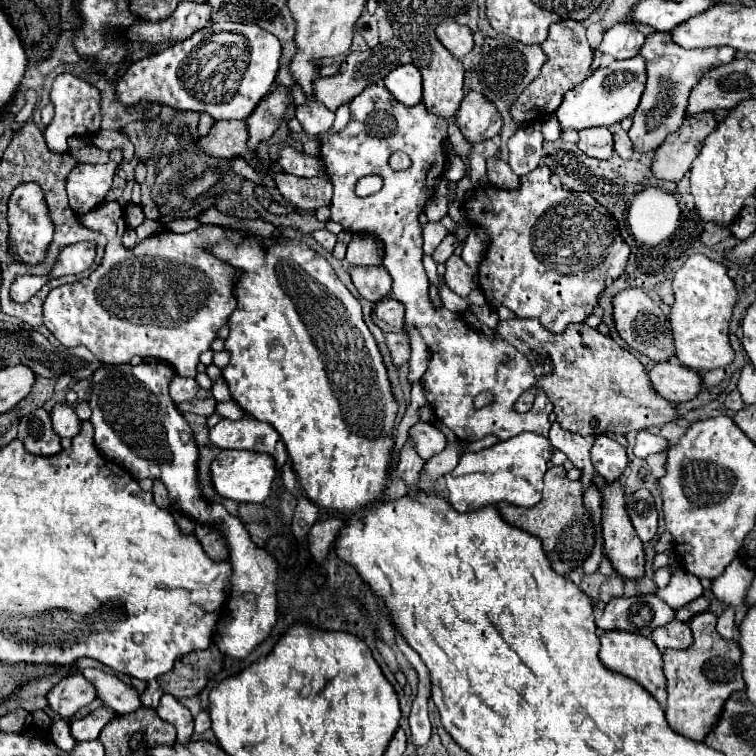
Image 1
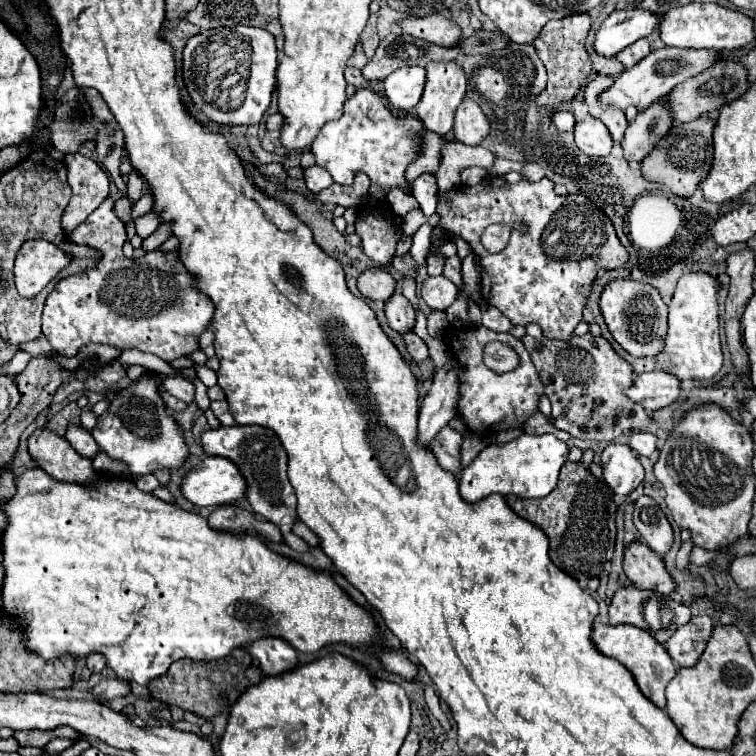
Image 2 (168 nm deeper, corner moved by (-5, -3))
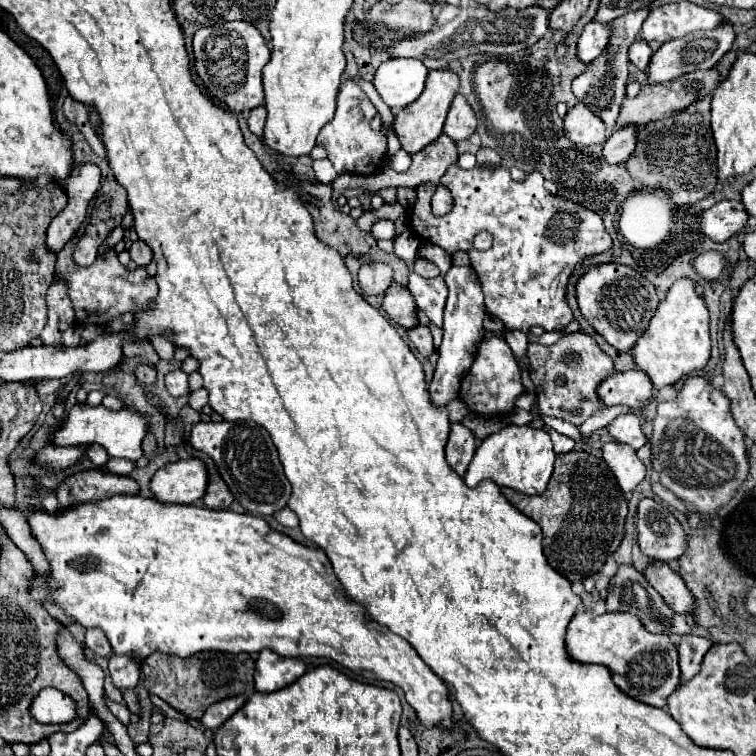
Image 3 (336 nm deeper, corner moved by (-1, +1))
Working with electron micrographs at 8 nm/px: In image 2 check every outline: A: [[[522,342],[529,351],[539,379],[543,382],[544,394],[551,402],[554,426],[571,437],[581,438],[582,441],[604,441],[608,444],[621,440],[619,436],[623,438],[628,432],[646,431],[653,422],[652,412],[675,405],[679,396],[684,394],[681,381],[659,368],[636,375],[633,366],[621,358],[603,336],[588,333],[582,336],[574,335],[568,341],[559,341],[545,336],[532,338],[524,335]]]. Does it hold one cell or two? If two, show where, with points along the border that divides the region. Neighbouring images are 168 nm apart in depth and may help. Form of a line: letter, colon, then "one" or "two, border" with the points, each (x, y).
A: two, border (636, 375), (625, 392), (651, 413)

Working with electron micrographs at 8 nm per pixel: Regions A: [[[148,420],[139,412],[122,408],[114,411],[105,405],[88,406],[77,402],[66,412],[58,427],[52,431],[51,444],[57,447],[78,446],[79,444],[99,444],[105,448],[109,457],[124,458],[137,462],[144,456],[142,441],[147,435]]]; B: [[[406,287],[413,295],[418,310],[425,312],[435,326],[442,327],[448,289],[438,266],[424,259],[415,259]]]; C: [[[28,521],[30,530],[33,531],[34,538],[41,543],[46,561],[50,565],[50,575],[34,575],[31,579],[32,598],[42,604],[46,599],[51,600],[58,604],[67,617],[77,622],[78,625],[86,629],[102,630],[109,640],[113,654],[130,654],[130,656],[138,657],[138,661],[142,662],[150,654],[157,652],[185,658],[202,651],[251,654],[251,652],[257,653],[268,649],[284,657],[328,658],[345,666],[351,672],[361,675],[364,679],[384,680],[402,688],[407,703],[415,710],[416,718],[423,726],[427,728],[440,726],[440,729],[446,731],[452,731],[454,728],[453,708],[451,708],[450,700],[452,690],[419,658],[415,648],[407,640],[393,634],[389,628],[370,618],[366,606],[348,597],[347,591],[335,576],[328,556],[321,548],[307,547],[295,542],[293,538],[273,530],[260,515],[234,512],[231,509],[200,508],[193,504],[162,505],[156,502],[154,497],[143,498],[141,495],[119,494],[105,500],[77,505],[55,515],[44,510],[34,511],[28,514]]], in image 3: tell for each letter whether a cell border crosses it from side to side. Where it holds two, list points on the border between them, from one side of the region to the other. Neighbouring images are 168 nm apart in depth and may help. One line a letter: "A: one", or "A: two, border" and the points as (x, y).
A: one
B: two, border (411, 270), (423, 277), (439, 275)
C: one

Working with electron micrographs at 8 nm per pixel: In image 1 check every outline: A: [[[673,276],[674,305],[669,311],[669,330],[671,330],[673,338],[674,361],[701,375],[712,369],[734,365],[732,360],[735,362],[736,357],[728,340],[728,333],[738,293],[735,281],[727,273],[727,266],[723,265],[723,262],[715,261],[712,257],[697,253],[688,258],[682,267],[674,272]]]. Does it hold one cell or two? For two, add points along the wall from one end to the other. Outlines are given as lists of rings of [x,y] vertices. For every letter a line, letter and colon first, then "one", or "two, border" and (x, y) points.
A: one

